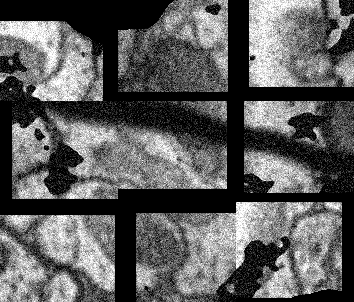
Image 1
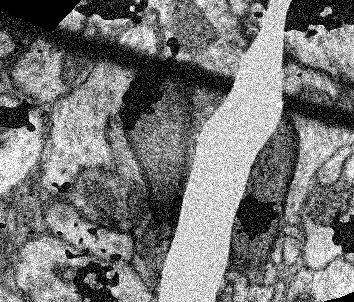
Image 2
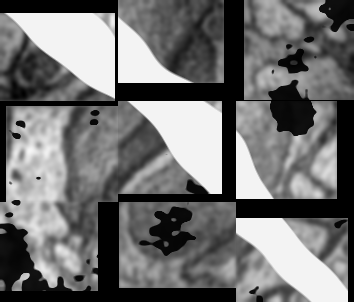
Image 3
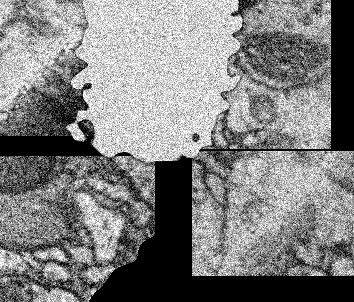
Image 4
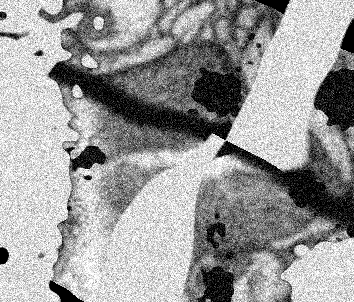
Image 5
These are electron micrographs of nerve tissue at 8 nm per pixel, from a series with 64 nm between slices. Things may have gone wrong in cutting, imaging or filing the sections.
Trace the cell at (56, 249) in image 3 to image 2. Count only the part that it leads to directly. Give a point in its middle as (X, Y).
(135, 41)

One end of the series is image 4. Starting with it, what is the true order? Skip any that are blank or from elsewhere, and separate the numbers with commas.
4, 2, 1, 5, 3

